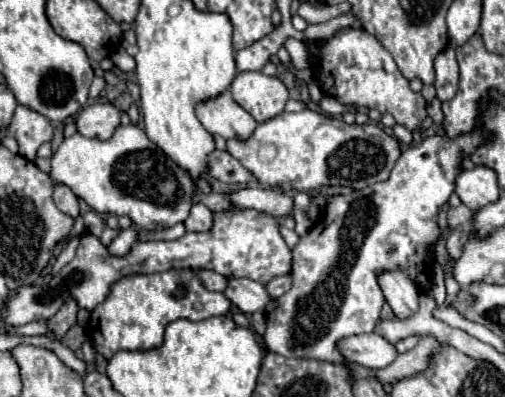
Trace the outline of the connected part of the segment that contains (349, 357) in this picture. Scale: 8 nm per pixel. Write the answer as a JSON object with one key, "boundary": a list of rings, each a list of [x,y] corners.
{"boundary":[[[378,333],[346,337],[338,343],[338,347],[344,353],[346,361],[352,361],[370,369],[388,367],[398,357],[396,347],[388,339],[382,339],[382,335]]]}

